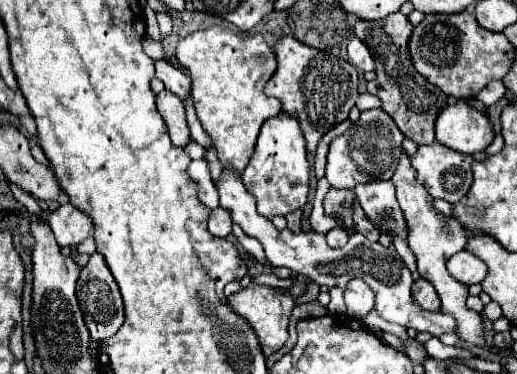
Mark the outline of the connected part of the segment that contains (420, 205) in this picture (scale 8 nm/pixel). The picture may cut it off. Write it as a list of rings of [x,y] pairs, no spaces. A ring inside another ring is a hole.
[[[401,153],[397,169],[395,169],[395,175],[391,177],[391,181],[393,181],[395,189],[397,189],[397,201],[399,201],[399,207],[403,209],[407,225],[409,225],[409,241],[407,243],[409,243],[409,249],[415,253],[419,275],[423,279],[427,279],[435,287],[435,291],[437,291],[437,295],[441,299],[441,307],[443,307],[441,311],[455,315],[455,319],[457,319],[457,335],[461,339],[465,339],[467,343],[471,343],[471,345],[489,347],[483,341],[483,321],[481,321],[481,317],[465,307],[467,287],[463,283],[457,283],[445,269],[447,259],[451,255],[459,253],[465,247],[467,237],[469,237],[467,231],[455,219],[445,217],[445,215],[435,211],[433,197],[429,195],[429,191],[421,183],[417,183],[417,173],[411,169],[411,161],[409,161],[407,153]]]

